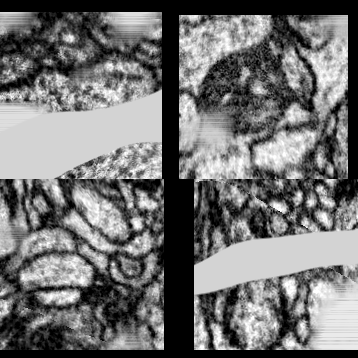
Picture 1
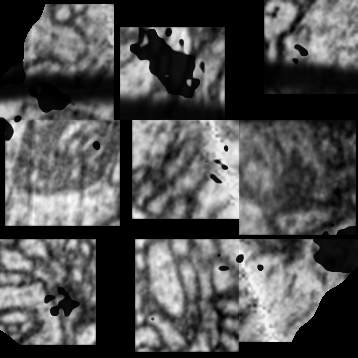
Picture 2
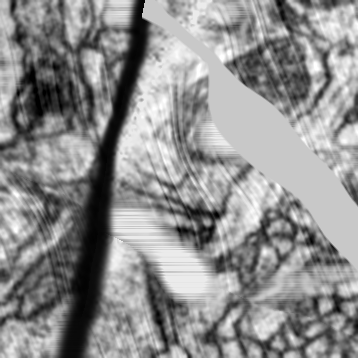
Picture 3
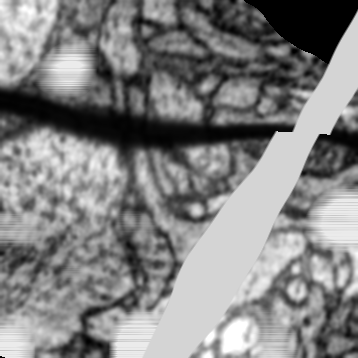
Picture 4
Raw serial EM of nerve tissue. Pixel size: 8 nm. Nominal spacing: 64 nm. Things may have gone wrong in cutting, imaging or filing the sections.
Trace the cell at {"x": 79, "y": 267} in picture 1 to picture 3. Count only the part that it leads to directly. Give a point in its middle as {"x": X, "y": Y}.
{"x": 67, "y": 159}

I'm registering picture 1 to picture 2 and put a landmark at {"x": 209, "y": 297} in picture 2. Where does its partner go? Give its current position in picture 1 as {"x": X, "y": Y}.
{"x": 65, "y": 226}

